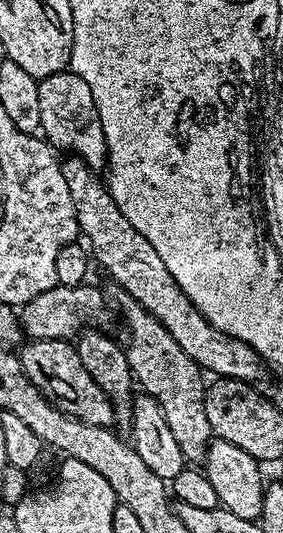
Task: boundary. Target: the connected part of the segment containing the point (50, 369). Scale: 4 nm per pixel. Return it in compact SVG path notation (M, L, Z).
M34 339L26 343L26 347L19 352L20 365L24 376L40 390L47 399L55 403L59 411L69 415L71 419L85 423L86 425L96 425L98 427L111 428L114 423L114 408L112 402L106 397L106 393L86 373L86 368L82 366L82 361L78 357L75 346L67 339Z

